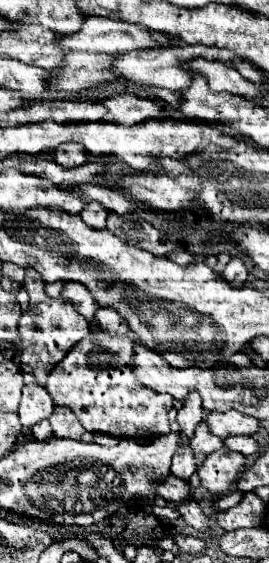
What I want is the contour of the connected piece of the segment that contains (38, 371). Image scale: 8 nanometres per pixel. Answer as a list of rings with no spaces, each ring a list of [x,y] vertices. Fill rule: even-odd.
[[[25,268],[25,281],[23,286],[29,295],[30,306],[28,312],[22,312],[20,324],[18,324],[18,334],[22,338],[22,348],[20,348],[20,368],[22,372],[34,374],[36,382],[40,386],[46,384],[46,378],[50,370],[82,340],[90,334],[90,324],[84,316],[78,314],[78,310],[64,300],[48,300],[44,291],[45,284],[40,274],[33,268]],[[30,285],[30,290],[29,290]],[[48,300],[48,302],[46,302]],[[43,303],[44,304],[40,304]]]

